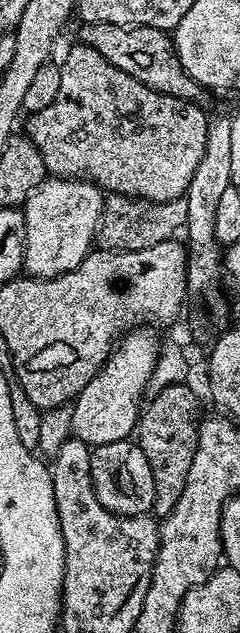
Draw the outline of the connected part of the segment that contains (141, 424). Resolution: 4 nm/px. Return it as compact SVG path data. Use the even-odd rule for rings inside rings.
M177 384L162 388L151 397L136 420L134 440L142 452L146 452L146 460L150 460L150 472L154 472L154 504L151 513L163 516L171 512L174 504L178 504L178 496L182 496L182 488L186 488L186 472L190 472L198 429L197 419L192 419L196 394L188 384Z

